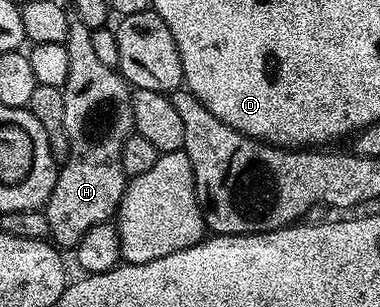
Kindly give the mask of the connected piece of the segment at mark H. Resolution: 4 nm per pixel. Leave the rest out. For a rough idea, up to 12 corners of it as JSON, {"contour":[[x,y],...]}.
{"contour":[[70,19],[68,156],[42,211],[72,250],[117,215],[133,89]]}

